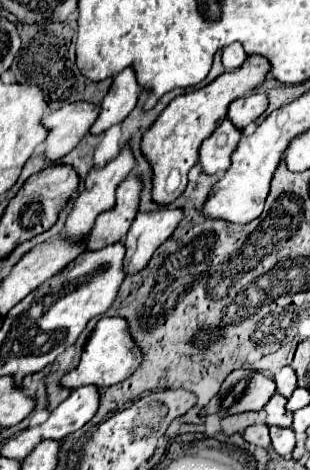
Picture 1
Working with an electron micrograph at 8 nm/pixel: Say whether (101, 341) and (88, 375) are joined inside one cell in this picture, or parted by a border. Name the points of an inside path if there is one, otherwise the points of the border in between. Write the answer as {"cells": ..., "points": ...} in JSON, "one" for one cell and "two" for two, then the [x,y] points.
{"cells":"one","points":[[97,358]]}

